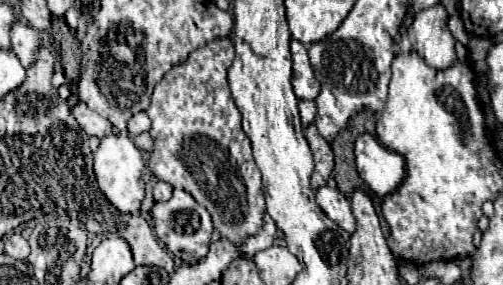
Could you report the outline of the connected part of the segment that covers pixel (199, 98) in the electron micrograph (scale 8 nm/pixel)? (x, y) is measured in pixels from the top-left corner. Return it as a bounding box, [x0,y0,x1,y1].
[147,39,265,247]

